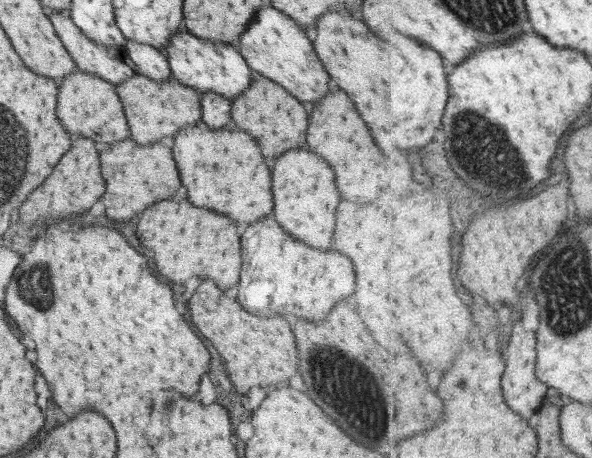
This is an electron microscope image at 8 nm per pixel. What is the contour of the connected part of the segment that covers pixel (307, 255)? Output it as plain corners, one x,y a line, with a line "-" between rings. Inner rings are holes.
271,218
253,222
247,232
243,234
243,268
241,268
241,280
239,280
239,304
257,316
293,316
299,320
323,320
337,302
351,296
355,290
355,272
351,262
341,256
339,252
321,252
313,250
297,240
293,240
290,234
285,234
280,224

